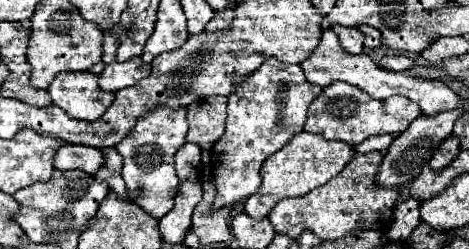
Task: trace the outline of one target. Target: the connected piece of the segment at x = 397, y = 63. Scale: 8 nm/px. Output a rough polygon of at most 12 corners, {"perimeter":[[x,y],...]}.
{"perimeter":[[386,55],[380,67],[388,71],[408,71],[414,61],[404,55]]}

